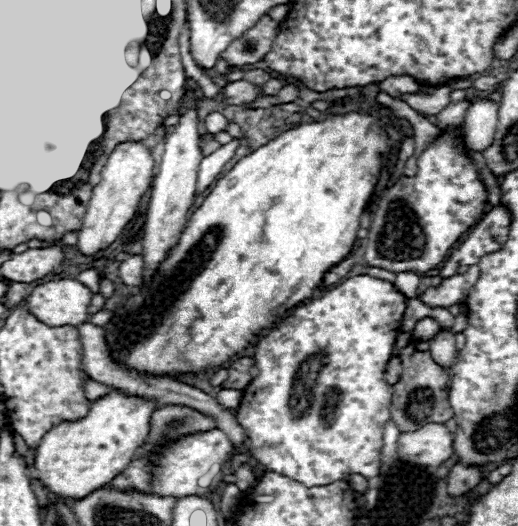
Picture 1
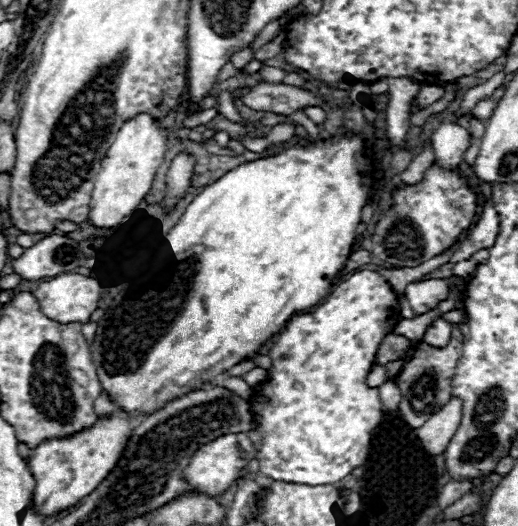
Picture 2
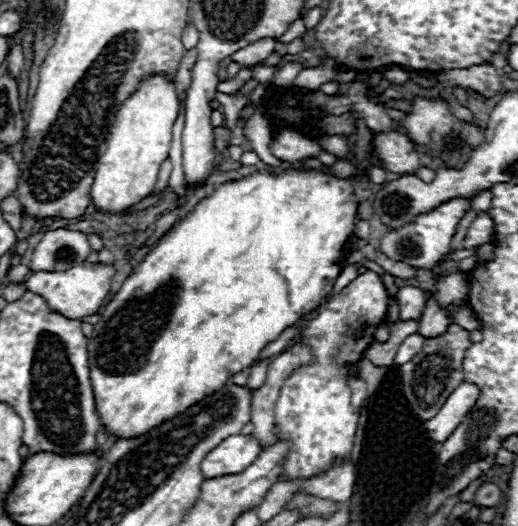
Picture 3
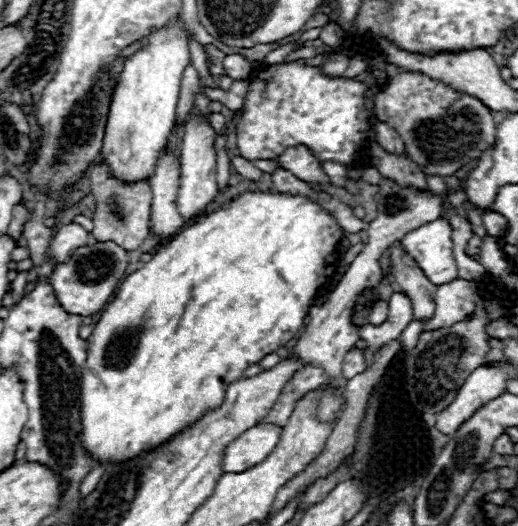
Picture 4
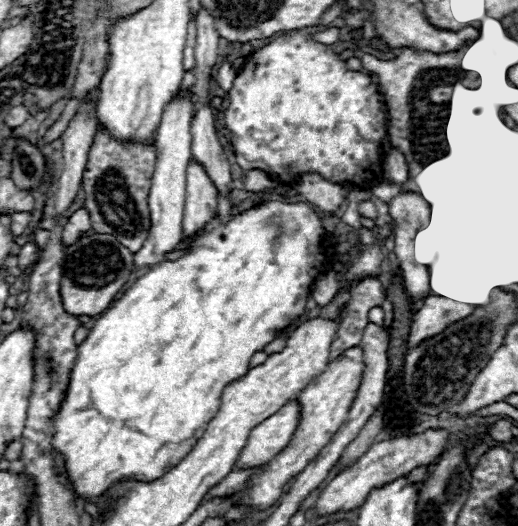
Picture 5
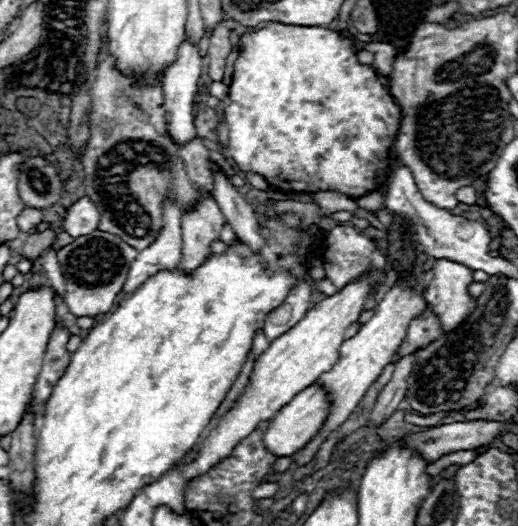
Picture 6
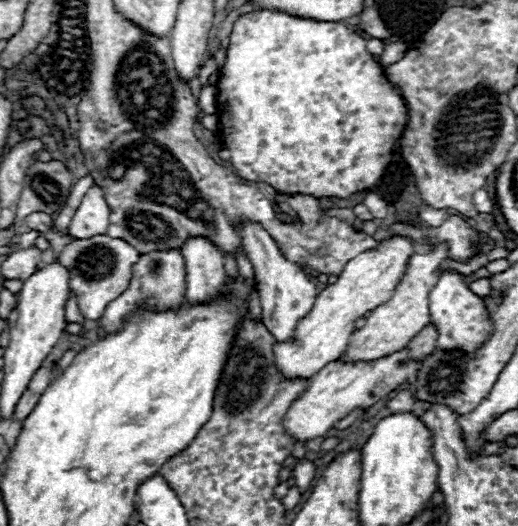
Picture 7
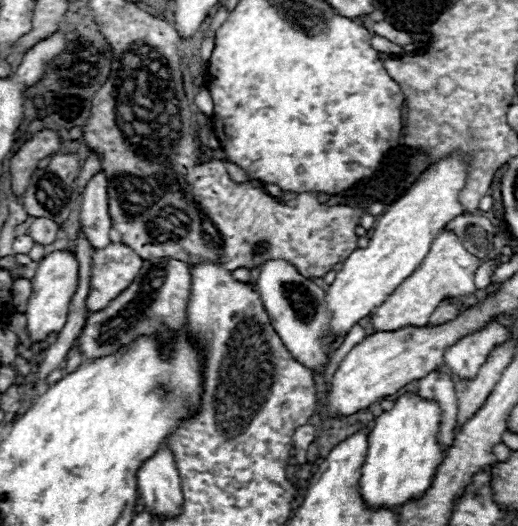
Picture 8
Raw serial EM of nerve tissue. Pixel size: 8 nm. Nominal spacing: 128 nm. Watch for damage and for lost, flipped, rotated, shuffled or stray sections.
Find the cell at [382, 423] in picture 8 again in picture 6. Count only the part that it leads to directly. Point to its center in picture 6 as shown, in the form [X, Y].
[395, 483]

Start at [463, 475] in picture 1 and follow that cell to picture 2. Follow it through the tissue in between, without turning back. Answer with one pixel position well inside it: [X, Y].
[456, 489]

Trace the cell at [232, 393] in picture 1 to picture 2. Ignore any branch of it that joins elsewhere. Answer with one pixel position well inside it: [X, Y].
[238, 386]

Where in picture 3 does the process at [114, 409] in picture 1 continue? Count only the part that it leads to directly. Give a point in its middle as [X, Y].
[51, 484]

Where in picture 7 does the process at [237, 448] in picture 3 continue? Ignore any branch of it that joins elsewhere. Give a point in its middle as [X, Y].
[340, 388]

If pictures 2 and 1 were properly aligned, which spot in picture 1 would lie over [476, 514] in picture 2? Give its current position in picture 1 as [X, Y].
[476, 514]

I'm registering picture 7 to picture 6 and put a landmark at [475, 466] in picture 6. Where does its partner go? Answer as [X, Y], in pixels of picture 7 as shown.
[475, 466]

